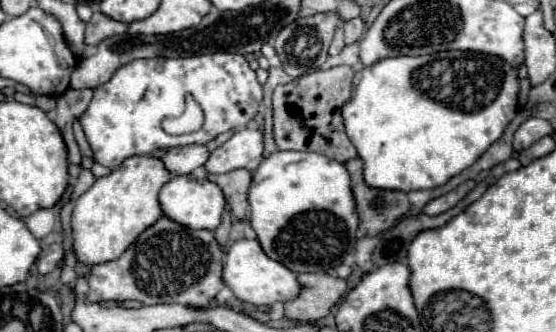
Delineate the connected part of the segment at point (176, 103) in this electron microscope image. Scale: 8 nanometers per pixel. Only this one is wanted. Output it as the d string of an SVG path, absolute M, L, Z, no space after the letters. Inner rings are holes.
M211 53L211 55L195 55L195 57L179 57L179 59L167 59L167 57L155 57L155 59L135 59L115 71L115 75L99 85L95 89L95 95L87 107L87 111L81 115L81 127L85 131L87 143L93 151L93 157L97 163L115 169L119 167L127 157L133 155L149 155L157 149L173 149L183 145L207 145L217 135L231 131L231 129L243 129L259 111L259 103L263 99L263 87L257 81L255 71L249 67L247 59L239 53ZM191 93L193 99L201 105L205 113L205 123L199 131L187 133L181 137L167 135L161 129L161 121L165 117L177 117L181 115L183 97Z

